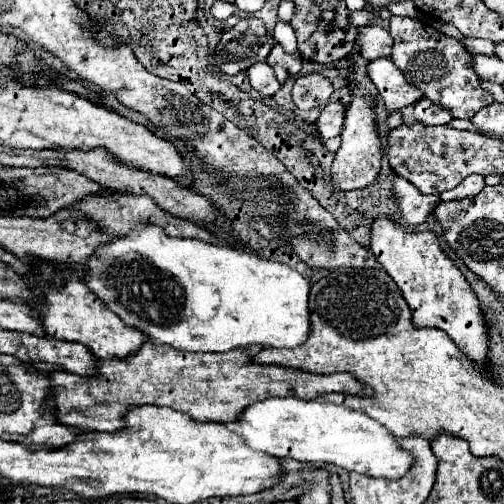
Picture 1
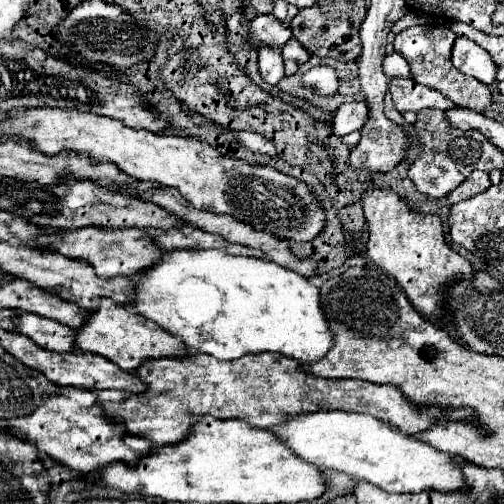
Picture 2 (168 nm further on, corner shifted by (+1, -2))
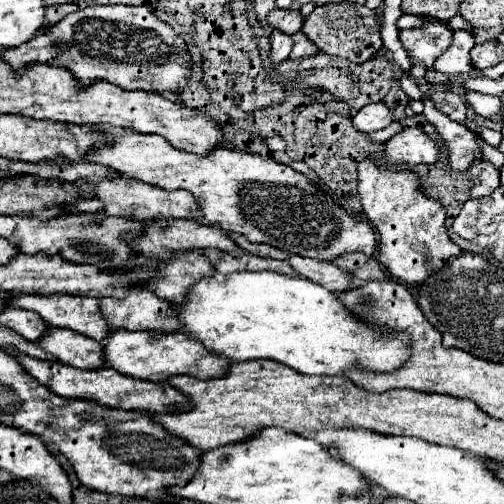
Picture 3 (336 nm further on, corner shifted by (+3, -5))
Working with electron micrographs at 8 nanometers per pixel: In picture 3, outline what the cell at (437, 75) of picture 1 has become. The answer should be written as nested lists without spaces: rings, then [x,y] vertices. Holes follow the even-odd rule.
[[[430,21],[420,29],[400,31],[400,41],[412,65],[422,63],[428,71],[432,71],[434,61],[450,47],[452,31],[444,27],[442,21]]]

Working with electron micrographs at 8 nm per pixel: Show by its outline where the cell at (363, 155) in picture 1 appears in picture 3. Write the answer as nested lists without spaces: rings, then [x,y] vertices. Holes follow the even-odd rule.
[[[404,127],[392,139],[384,143],[382,159],[388,165],[416,165],[416,163],[434,163],[438,159],[436,143],[416,127]]]

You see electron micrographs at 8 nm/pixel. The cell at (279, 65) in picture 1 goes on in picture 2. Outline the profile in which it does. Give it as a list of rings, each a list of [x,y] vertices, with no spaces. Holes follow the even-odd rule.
[[[296,38],[286,42],[286,46],[282,48],[282,56],[284,56],[284,66],[286,66],[286,74],[288,76],[294,74],[298,70],[298,66],[306,64],[308,58],[310,58],[308,50]]]

